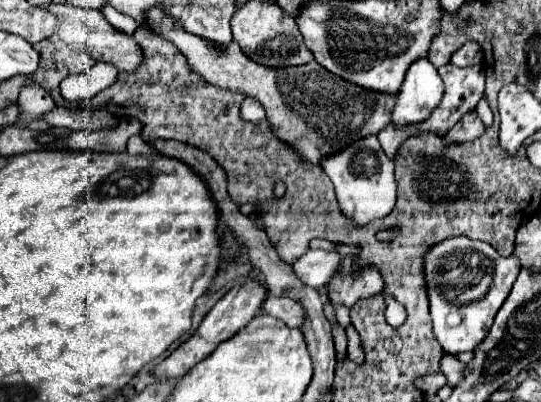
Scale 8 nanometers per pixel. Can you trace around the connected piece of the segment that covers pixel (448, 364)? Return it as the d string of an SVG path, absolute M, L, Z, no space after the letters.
M443 355L441 357L441 371L447 375L449 385L457 385L461 381L463 375L463 363L459 359L455 359L453 355Z

